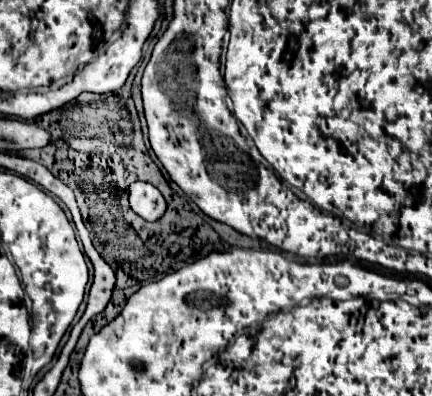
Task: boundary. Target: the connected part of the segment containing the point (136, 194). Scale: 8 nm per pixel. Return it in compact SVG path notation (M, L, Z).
M138 180L130 184L130 208L144 220L154 222L166 212L166 200L158 188Z

